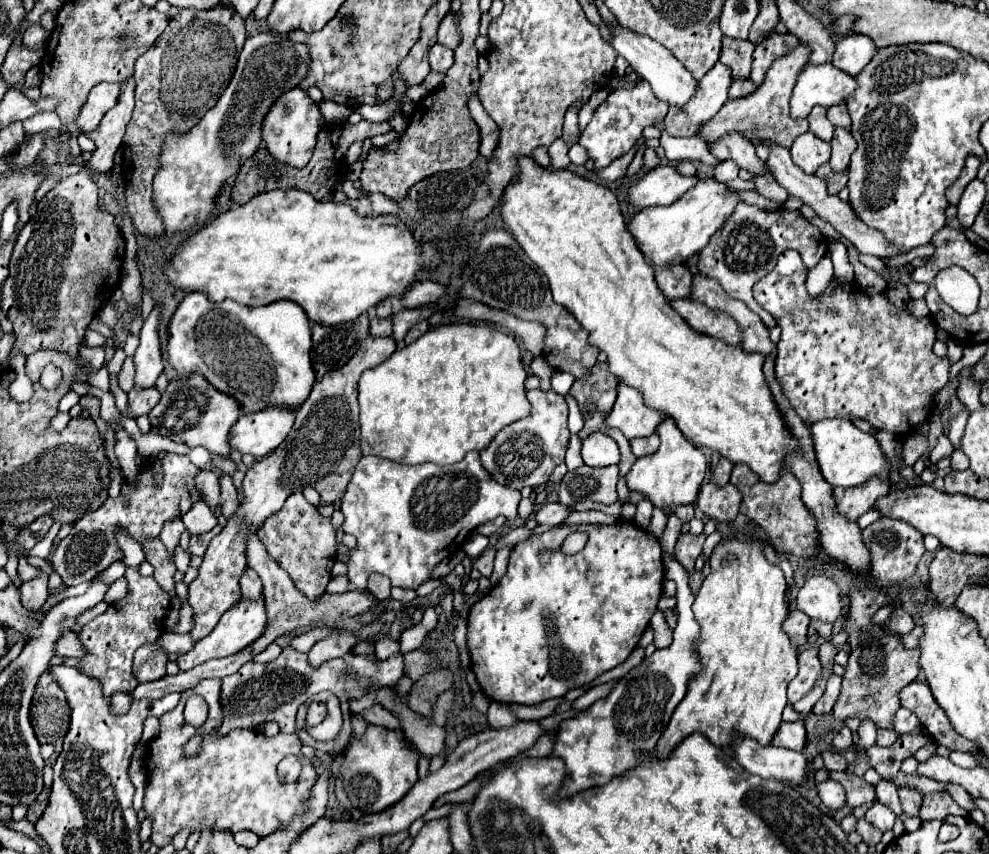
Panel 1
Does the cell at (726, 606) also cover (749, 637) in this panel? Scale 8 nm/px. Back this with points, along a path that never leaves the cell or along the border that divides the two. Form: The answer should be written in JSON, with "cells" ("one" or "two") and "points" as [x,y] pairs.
{"cells":"one","points":[[728,617]]}

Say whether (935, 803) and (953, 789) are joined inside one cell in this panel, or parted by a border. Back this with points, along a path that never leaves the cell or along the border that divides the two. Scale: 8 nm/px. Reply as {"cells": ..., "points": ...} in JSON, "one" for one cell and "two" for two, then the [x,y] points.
{"cells":"two","points":[[946,791],[952,796],[952,799],[955,800],[955,802],[968,813]]}

